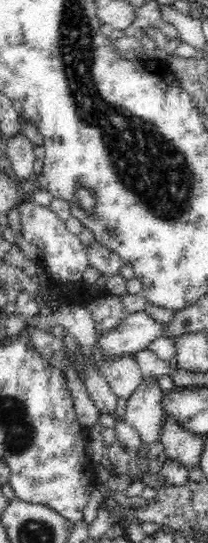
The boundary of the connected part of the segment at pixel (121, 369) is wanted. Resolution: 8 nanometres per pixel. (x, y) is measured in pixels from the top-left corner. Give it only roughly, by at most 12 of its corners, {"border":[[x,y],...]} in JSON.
{"border":[[132,355],[116,357],[106,380],[127,399],[144,380]]}

